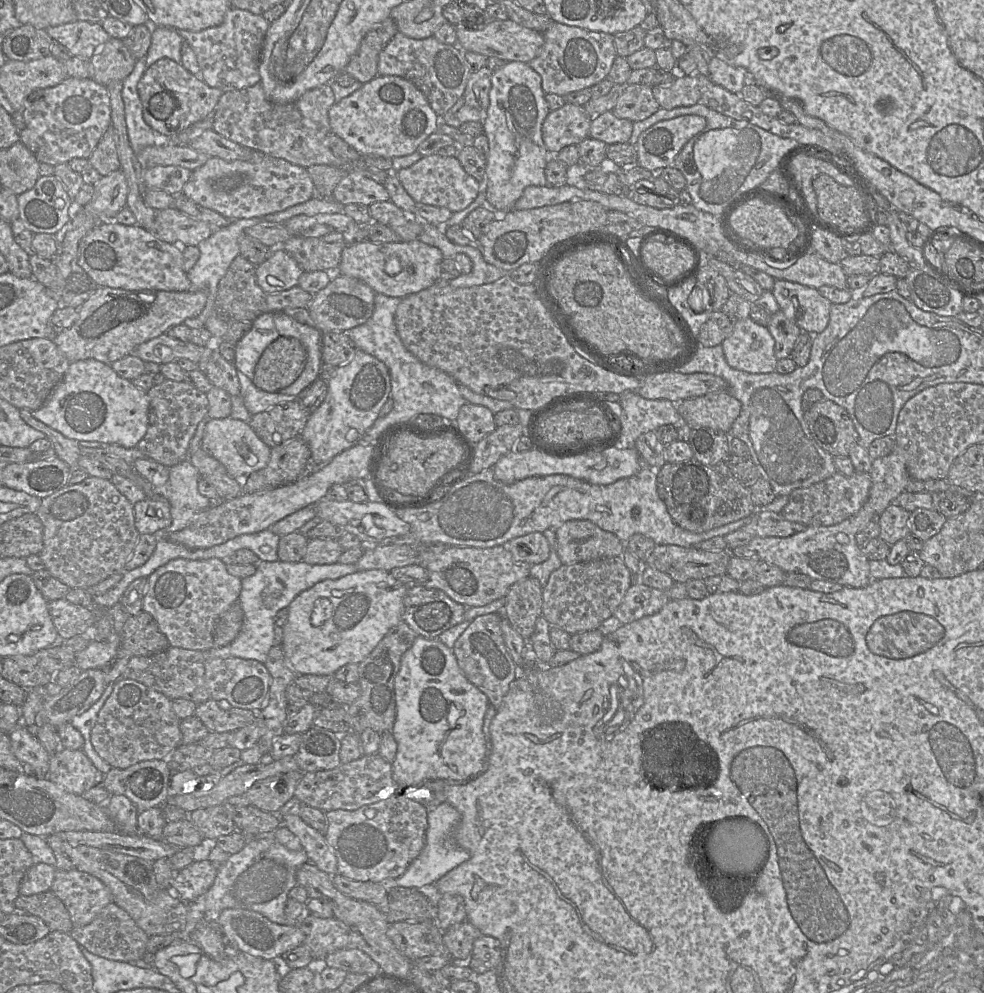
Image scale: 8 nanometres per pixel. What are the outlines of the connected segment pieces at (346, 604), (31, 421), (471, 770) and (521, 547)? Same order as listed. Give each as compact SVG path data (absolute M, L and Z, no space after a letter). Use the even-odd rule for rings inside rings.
M379 569L357 571L338 579L327 579L316 583L311 588L298 594L288 606L288 619L283 626L282 648L285 658L290 667L298 674L314 674L333 676L335 672L346 664L359 664L363 661L371 651L377 646L388 631L402 622L404 612L404 598L409 586L396 580L390 572Z
M19 409L22 420L33 429L42 432L50 441L56 457L64 461L70 469L78 468L77 462L80 457L79 441L69 439L46 424L38 421L27 409Z
M418 635L402 656L394 680L394 691L396 717L392 734L397 743L397 753L391 765L393 779L399 790L434 780L471 781L485 771L491 738L484 734L483 724L489 700L467 679L452 649L438 639Z
M532 532L524 536L514 538L510 540L507 544L500 546L506 546L511 552L515 561L525 562L530 565L540 564L546 561L550 555L550 546L548 540L542 532Z

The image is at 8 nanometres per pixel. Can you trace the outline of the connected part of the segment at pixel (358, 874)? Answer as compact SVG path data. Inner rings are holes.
M401 792L356 810L339 809L325 812L328 827L324 836L337 858L338 874L360 882L388 882L400 877L425 845L427 812L428 809L424 805L407 798Z

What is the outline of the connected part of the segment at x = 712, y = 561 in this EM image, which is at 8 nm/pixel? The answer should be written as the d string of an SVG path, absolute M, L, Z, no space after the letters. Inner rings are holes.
M656 545L643 564L669 575L674 582L686 583L727 574L731 557L729 550L711 552L697 547Z

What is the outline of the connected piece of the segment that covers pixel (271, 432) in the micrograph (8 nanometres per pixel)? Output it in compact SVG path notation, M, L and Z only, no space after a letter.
M298 399L252 415L249 425L265 444L273 448L300 436L309 414Z

